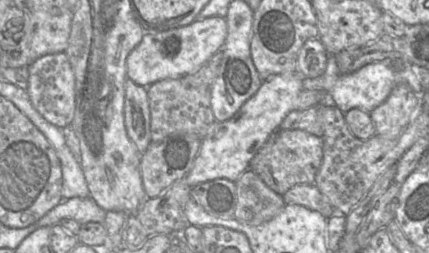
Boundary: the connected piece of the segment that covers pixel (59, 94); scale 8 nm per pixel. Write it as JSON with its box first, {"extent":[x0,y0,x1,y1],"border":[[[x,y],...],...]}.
{"extent":[27,54,76,129],"border":[[[46,54],[28,65],[27,93],[33,107],[51,124],[62,129],[69,127],[76,107],[75,75],[67,54]]]}

